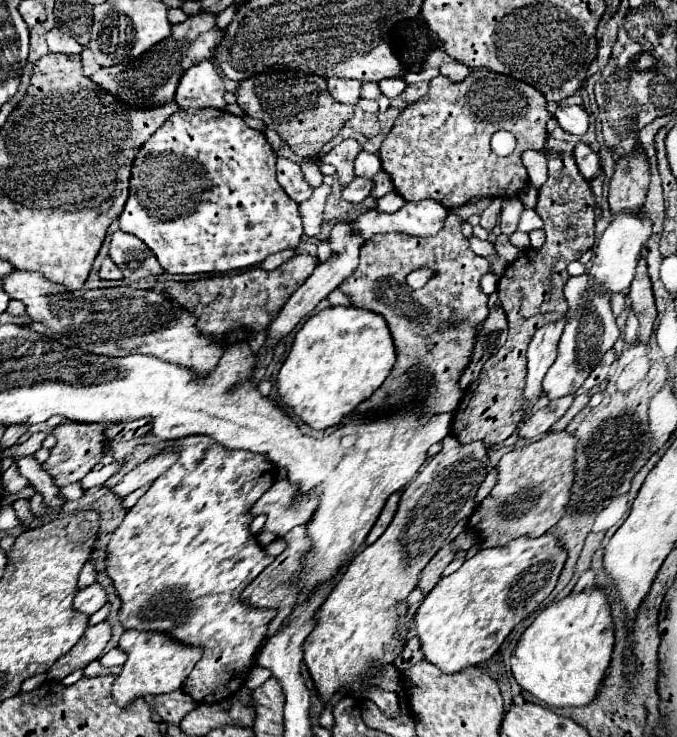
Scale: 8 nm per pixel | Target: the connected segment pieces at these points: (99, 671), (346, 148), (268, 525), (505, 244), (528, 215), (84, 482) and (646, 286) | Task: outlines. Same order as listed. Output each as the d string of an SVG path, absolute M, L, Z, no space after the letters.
M97 659L91 661L91 663L85 667L85 675L89 675L89 677L95 677L95 675L107 675L107 673L117 675L117 673L121 673L121 667L103 667Z
M343 139L329 153L321 155L319 163L331 163L337 169L337 177L339 177L341 185L347 185L355 177L353 161L355 161L359 151L361 151L361 145L355 139Z
M279 479L255 501L255 505L249 509L249 515L267 515L261 532L283 535L285 531L291 531L293 527L303 525L309 519L309 513L313 513L313 501L305 501L305 505L297 505L297 509L293 509L291 497L293 485Z
M501 235L495 243L493 243L493 247L495 247L495 253L497 253L497 257L499 259L503 259L503 261L515 261L517 257L519 257L519 249L515 249L509 241L507 241L507 237L505 235Z
M525 207L525 209L521 211L521 215L519 215L517 231L533 231L533 229L541 229L541 225L543 225L541 217L539 217L533 209Z
M111 463L107 469L99 469L99 471L89 471L81 481L79 485L83 489L89 489L89 487L95 487L95 485L103 485L113 473L117 473L121 467L121 463Z
M639 261L635 269L635 277L631 281L629 293L627 293L629 309L639 317L639 329L637 329L637 341L647 341L653 333L655 319L657 319L657 309L653 301L653 291L651 291L651 281L647 277L647 267L645 261Z

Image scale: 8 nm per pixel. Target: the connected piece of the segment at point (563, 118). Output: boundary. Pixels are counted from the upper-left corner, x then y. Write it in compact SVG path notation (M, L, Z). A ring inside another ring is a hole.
M561 105L561 107L557 107L553 117L557 119L559 127L571 135L583 135L589 127L587 111L577 105Z

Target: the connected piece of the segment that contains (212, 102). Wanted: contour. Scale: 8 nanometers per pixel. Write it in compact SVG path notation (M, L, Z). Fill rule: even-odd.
M203 61L193 69L187 69L181 77L175 93L175 101L181 109L215 107L225 109L225 85L211 61Z

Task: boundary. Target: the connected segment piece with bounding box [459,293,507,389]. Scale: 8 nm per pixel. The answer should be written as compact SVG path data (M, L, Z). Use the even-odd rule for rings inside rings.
M495 293L489 295L487 307L489 307L489 315L487 315L481 331L477 333L475 347L473 347L473 353L471 353L471 361L469 361L467 369L465 369L465 373L459 377L459 387L461 389L467 389L477 379L481 365L493 353L497 353L497 349L507 339L507 319L505 319L505 313L501 309L499 297Z

